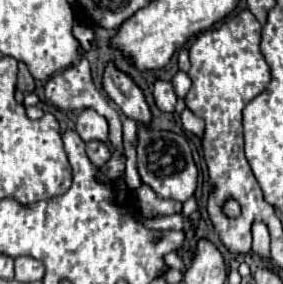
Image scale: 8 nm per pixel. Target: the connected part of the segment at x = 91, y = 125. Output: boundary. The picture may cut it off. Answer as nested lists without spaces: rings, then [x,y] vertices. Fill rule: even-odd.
[[[85,109],[77,123],[75,123],[75,131],[79,133],[79,137],[89,143],[89,141],[109,141],[109,125],[107,119],[103,115],[99,115],[95,109]]]

